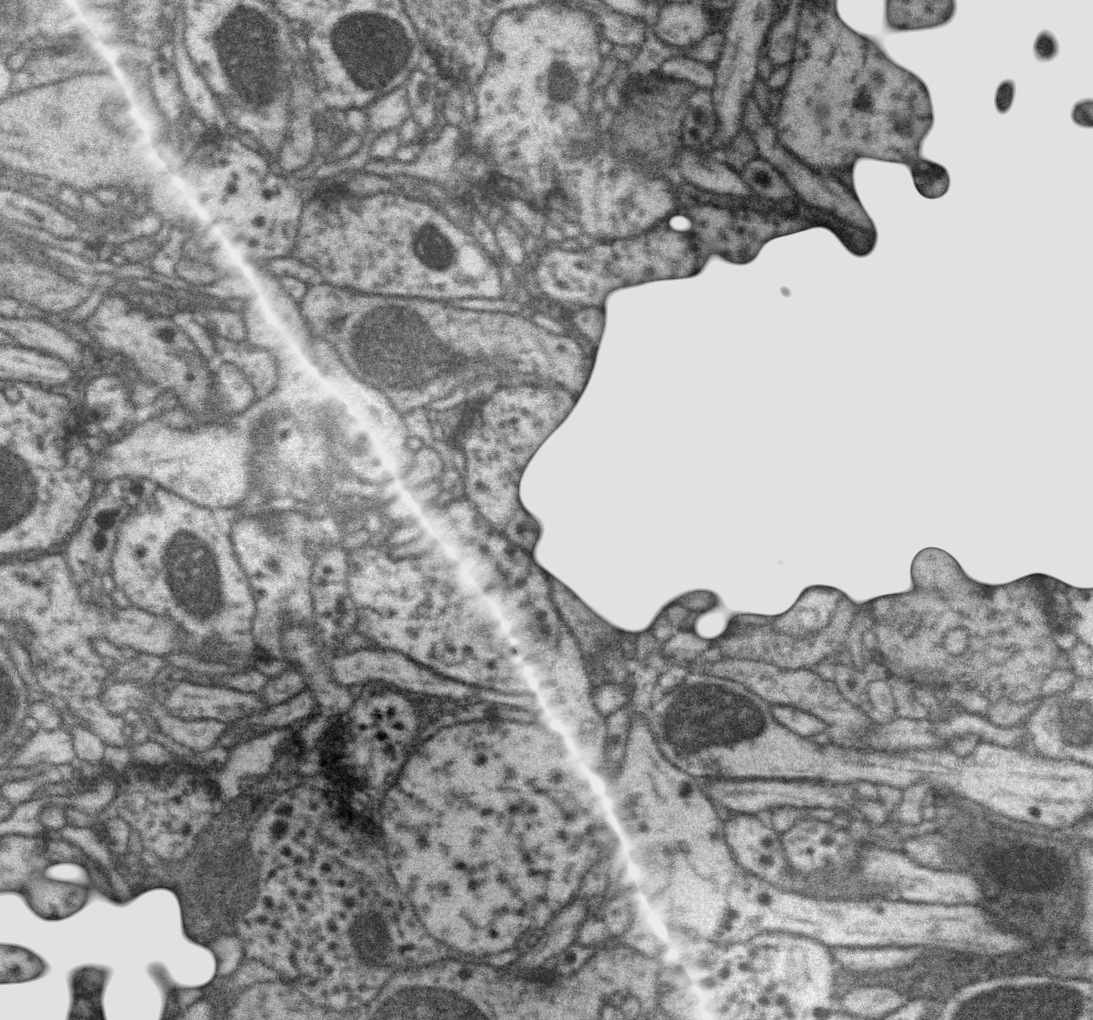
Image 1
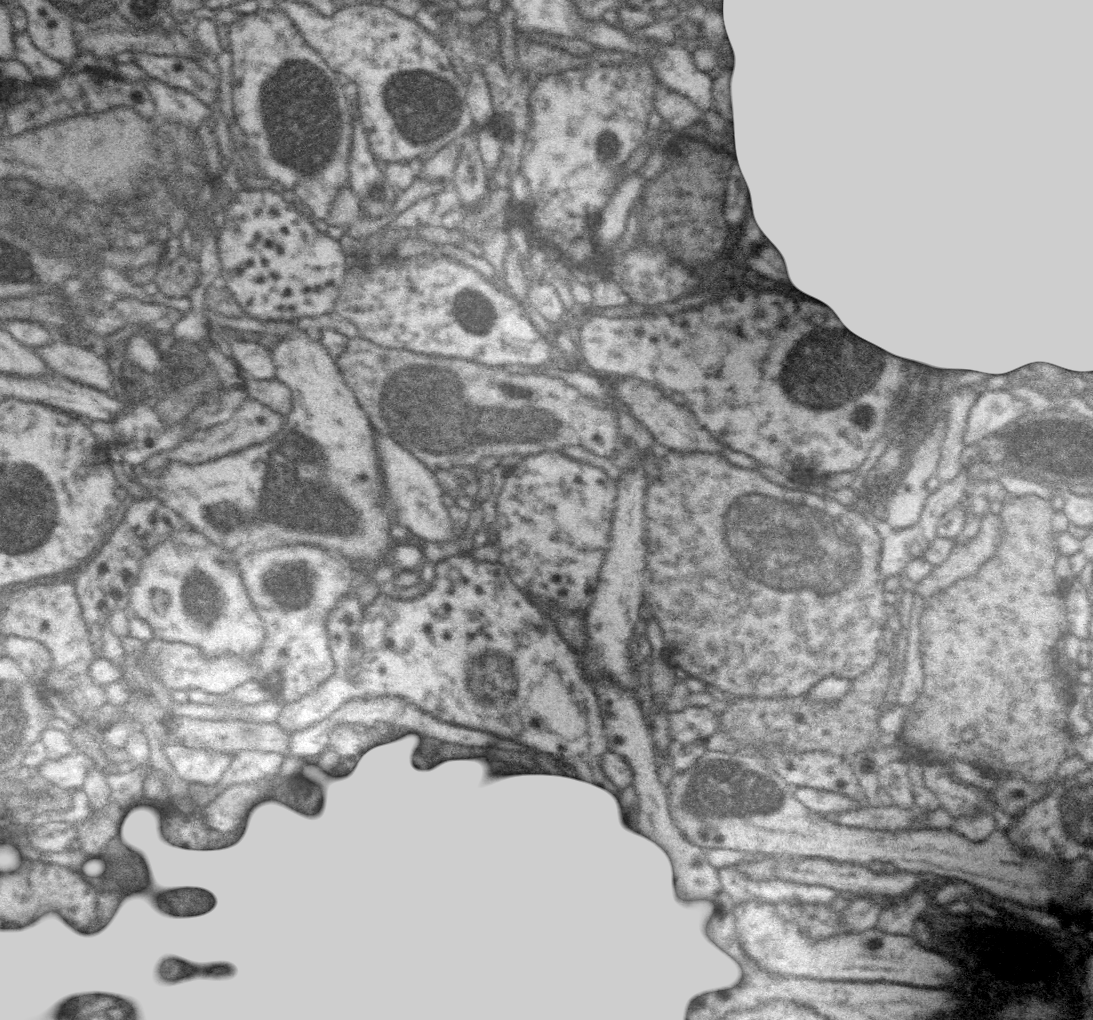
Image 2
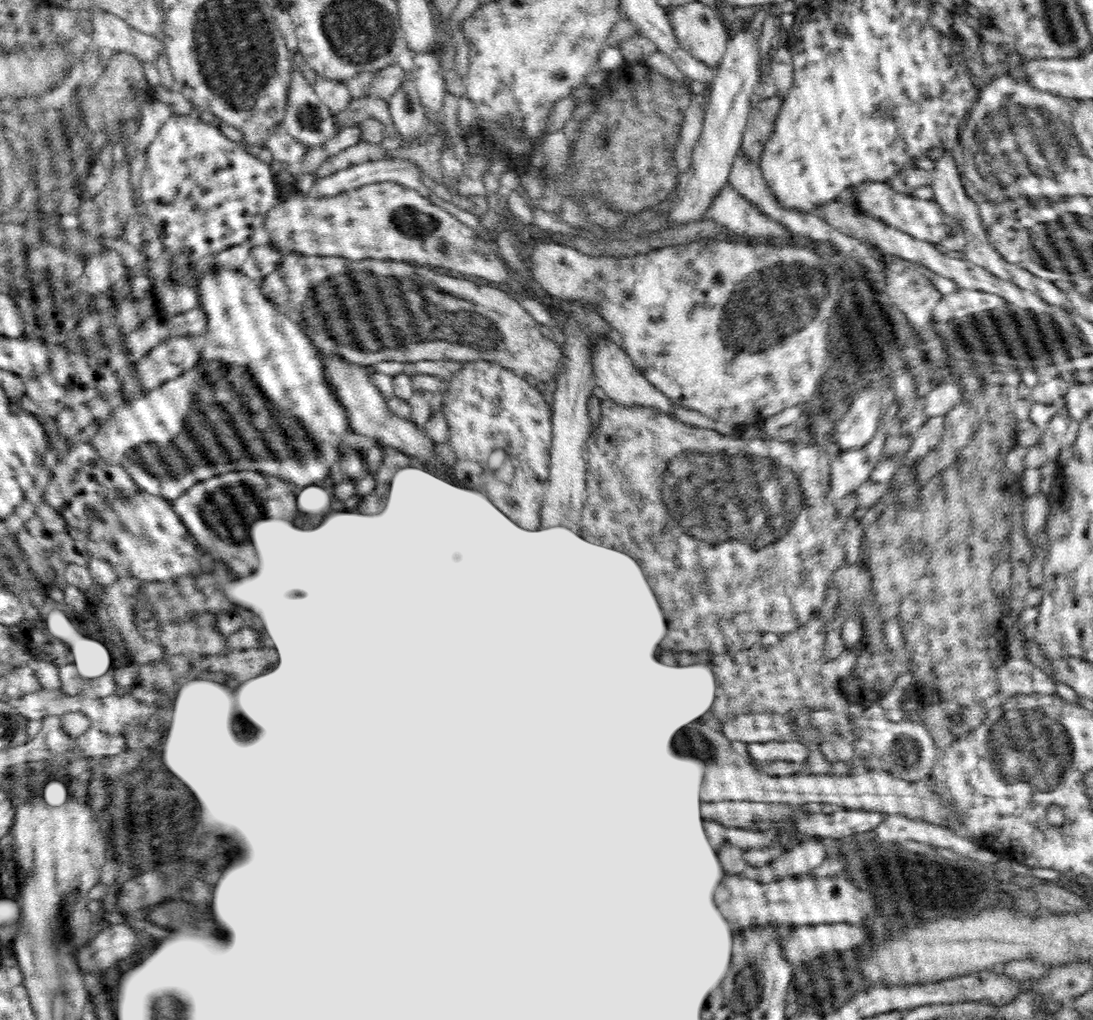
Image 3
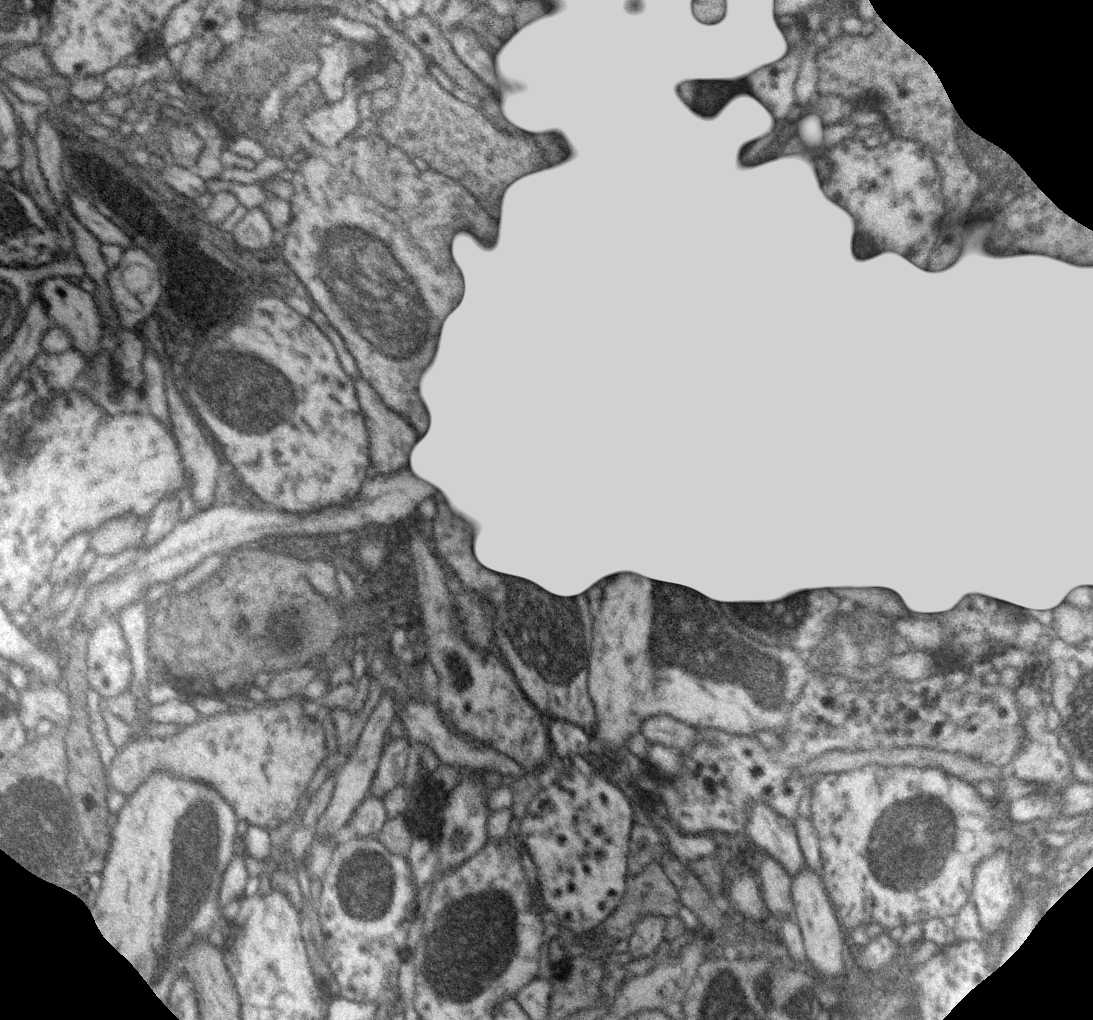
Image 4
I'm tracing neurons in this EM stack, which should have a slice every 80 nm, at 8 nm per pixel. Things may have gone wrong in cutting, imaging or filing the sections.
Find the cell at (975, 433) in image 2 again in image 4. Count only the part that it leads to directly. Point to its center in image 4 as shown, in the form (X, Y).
(106, 231)

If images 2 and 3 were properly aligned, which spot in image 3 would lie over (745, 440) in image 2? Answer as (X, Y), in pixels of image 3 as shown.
(682, 391)

